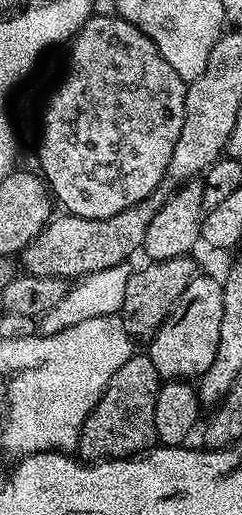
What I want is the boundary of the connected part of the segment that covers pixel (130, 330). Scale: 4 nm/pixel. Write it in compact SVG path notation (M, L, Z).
M190 255L157 260L144 263L144 268L135 268L129 282L125 286L125 302L121 309L121 319L125 330L136 341L146 341L155 335L155 332L165 322L165 318L179 303L181 294L185 294L185 286L193 282L197 275L197 268L191 261Z

